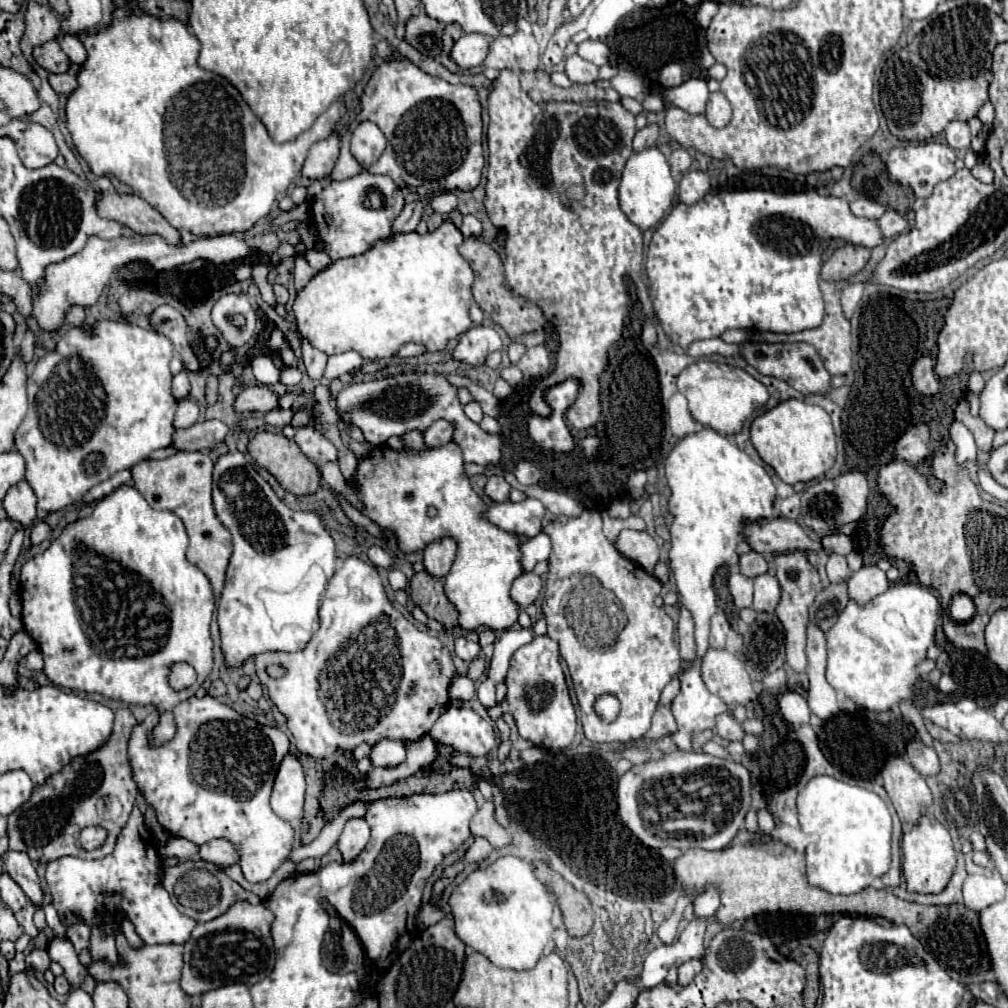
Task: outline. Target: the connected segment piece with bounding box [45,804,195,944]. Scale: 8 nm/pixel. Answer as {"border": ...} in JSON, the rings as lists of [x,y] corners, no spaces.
{"border":[[[135,804],[110,855],[97,860],[65,856],[48,863],[45,880],[47,892],[53,898],[51,904],[59,914],[67,910],[77,912],[91,926],[105,910],[127,916],[145,944],[185,944],[195,920],[183,916],[161,886],[161,860],[158,853],[149,851],[154,846],[154,837],[148,833],[144,816]]]}

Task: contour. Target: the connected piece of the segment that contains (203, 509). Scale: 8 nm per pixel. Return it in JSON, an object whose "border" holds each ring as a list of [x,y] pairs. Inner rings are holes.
{"border":[[[177,452],[169,458],[143,458],[141,462],[135,462],[129,468],[133,476],[133,486],[143,494],[143,498],[149,502],[155,510],[171,510],[175,512],[189,534],[189,548],[187,548],[187,560],[205,572],[205,576],[211,580],[215,596],[221,594],[225,584],[225,570],[229,564],[229,558],[233,554],[233,538],[229,530],[221,524],[221,520],[215,514],[213,500],[211,500],[211,472],[213,462],[203,452]]]}

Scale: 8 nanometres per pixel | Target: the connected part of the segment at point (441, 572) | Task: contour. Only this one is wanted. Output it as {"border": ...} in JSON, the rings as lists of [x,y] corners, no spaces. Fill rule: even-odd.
{"border":[[[445,536],[441,540],[435,540],[431,542],[427,548],[425,548],[425,570],[433,576],[439,576],[443,578],[449,570],[451,570],[451,564],[453,564],[453,558],[457,554],[457,544],[451,536]]]}

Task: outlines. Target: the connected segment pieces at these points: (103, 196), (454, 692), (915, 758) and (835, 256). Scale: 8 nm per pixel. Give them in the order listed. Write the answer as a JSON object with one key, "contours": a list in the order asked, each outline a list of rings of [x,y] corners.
{"contours":[[[[97,190],[97,214],[129,226],[135,234],[159,234],[169,244],[177,244],[181,240],[179,232],[137,194]]],[[[459,676],[451,684],[451,688],[449,688],[451,700],[463,700],[463,702],[467,702],[467,700],[471,700],[473,694],[475,694],[475,686],[473,686],[473,682],[467,676]]],[[[921,740],[907,742],[907,760],[915,770],[919,770],[923,776],[931,776],[939,772],[939,760],[931,746],[925,746]]],[[[843,244],[823,264],[821,278],[823,280],[837,280],[837,282],[847,280],[849,276],[857,274],[867,264],[869,256],[871,256],[871,250],[865,248],[865,246]]]]}

